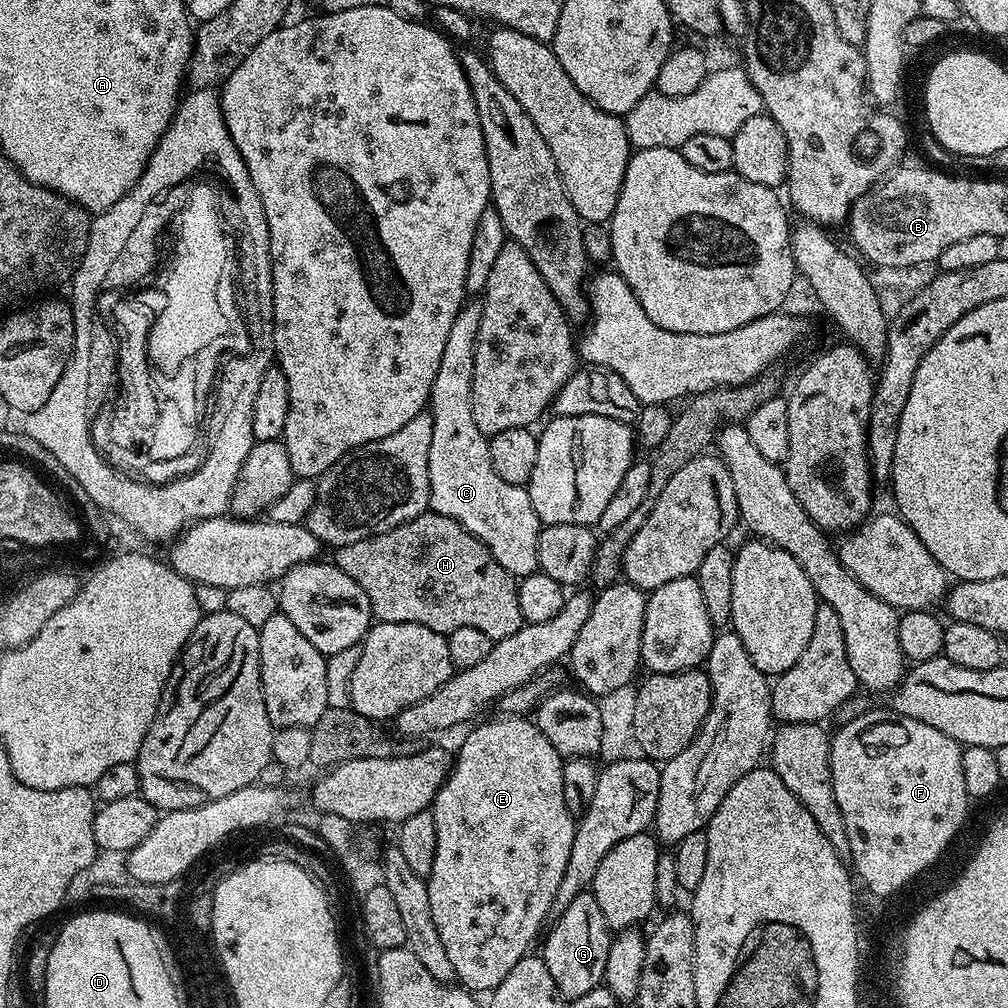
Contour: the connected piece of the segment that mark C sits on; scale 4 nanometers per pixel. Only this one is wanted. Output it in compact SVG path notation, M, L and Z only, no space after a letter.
M468 302L454 318L454 326L450 326L450 335L446 338L446 346L442 350L442 362L438 362L438 374L434 374L434 386L430 397L430 411L434 422L434 438L430 438L430 498L431 511L442 514L446 518L454 518L470 534L483 542L494 554L494 558L508 572L517 578L523 578L537 571L538 538L542 527L538 514L530 502L530 494L523 484L502 482L498 474L494 474L494 462L490 462L488 449L489 437L478 430L478 422L474 422L472 409L472 383L474 382L474 354L478 330L482 326L483 303Z

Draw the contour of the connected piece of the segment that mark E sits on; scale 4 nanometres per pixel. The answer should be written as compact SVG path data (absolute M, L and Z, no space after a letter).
M504 714L501 720L488 720L485 724L480 724L464 741L460 744L460 749L454 752L452 761L452 771L444 780L444 785L436 792L436 796L432 800L430 811L434 814L434 822L436 823L436 833L438 834L438 842L434 850L434 870L430 870L430 874L426 878L428 881L428 893L430 894L430 910L434 913L434 926L438 926L438 934L442 937L442 946L446 946L446 955L450 958L450 962L454 966L454 974L456 980L463 987L467 988L473 994L491 993L493 988L497 988L502 982L502 978L506 978L506 974L510 974L510 970L514 970L514 966L518 966L520 959L529 955L532 942L536 938L536 934L545 927L544 919L550 916L552 902L558 894L558 886L562 886L562 874L566 874L566 862L570 862L570 846L574 846L574 834L576 833L577 817L566 806L566 802L562 798L562 769L564 769L564 760L558 754L558 750L554 750L554 746L550 746L550 738L546 738L546 734L542 734L542 730L531 719L525 718L520 714Z

